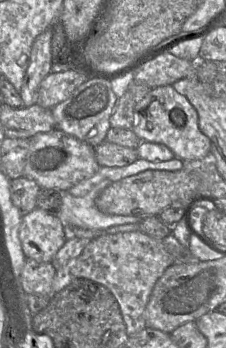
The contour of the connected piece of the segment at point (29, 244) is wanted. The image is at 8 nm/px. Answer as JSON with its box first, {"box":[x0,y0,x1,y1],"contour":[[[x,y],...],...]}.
{"box":[19,207,66,262],"contour":[[[36,207],[23,213],[19,238],[26,258],[52,262],[66,241],[65,226],[55,212]]]}

